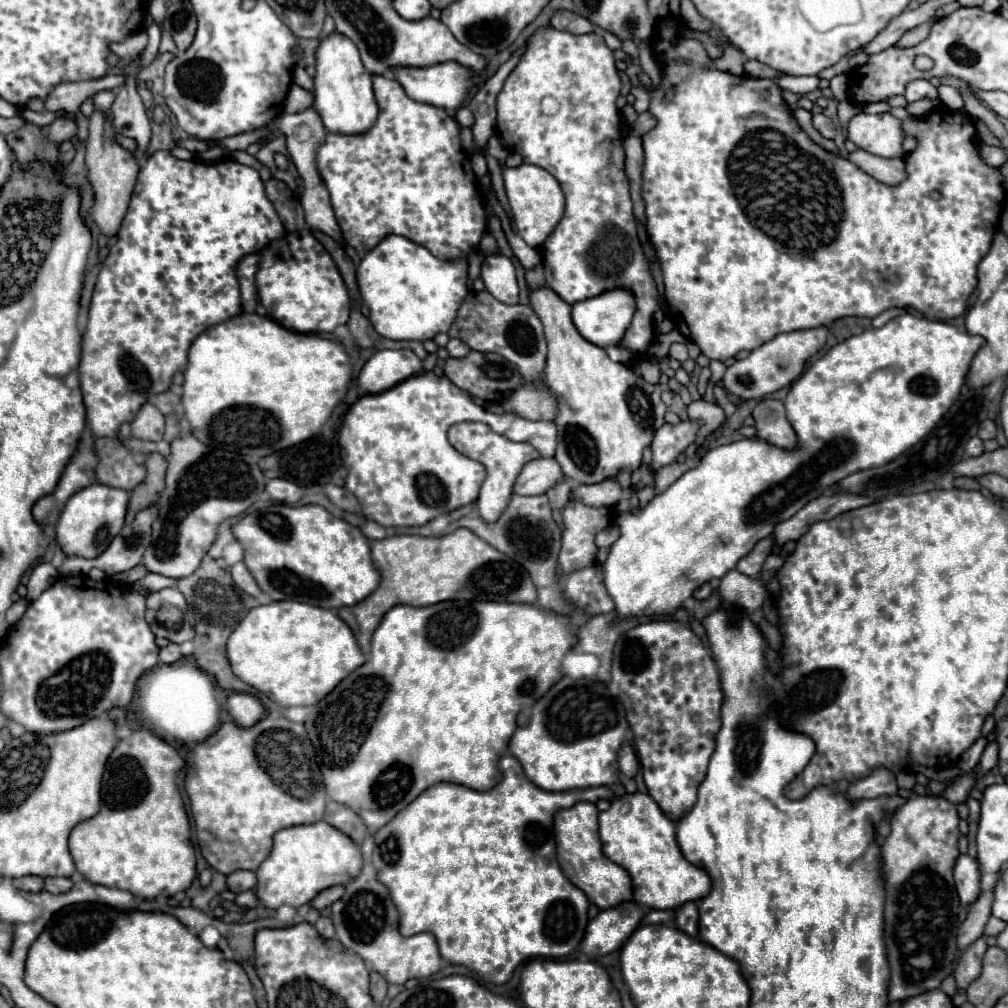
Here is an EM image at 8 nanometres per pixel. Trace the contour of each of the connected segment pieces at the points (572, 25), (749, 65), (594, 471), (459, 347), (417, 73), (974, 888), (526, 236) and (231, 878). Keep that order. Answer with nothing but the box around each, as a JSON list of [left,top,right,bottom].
[[551,11,593,35],[745,61,783,79],[529,287,667,483],[447,339,471,357],[391,61,479,111],[955,855,981,907],[502,163,565,247],[227,871,257,893]]

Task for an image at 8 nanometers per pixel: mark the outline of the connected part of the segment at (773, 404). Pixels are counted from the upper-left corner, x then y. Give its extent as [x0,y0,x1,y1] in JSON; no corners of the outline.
[753,399,797,449]

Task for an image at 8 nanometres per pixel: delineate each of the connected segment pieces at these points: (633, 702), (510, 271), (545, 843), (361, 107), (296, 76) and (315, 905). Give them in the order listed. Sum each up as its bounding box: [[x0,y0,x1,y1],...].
[[611,619,723,819],[481,253,519,305],[373,755,613,985],[313,33,379,135],[293,69,313,95],[309,885,343,911]]

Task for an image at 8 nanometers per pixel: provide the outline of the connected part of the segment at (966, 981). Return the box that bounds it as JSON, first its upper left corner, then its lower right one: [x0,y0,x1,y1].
[955,939,987,989]

